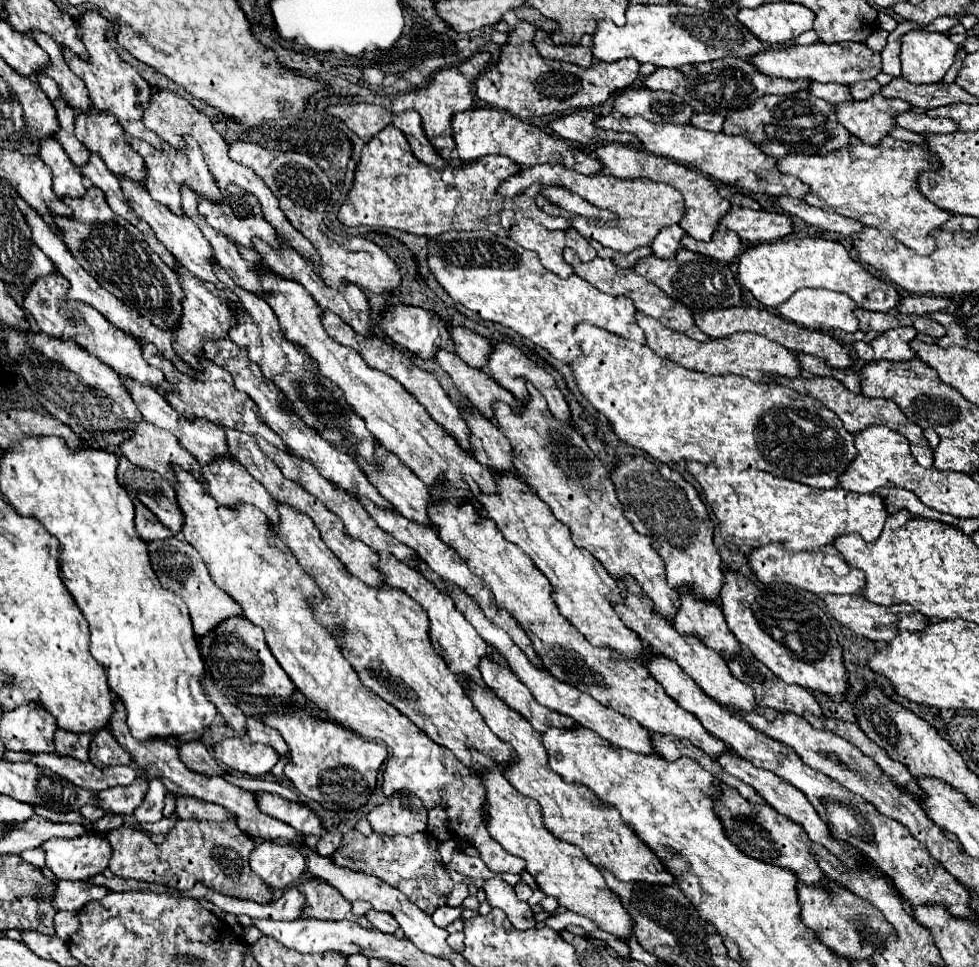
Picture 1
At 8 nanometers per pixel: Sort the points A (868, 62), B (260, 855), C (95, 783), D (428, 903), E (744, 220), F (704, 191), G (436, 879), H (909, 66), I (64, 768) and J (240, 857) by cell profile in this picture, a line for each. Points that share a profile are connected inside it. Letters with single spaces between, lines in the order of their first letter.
A
B
C I
D G
E
F
H
J

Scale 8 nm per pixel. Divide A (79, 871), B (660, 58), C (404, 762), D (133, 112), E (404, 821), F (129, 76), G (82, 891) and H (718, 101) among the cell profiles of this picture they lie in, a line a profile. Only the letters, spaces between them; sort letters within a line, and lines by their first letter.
A
B
C
D F
E
G
H

